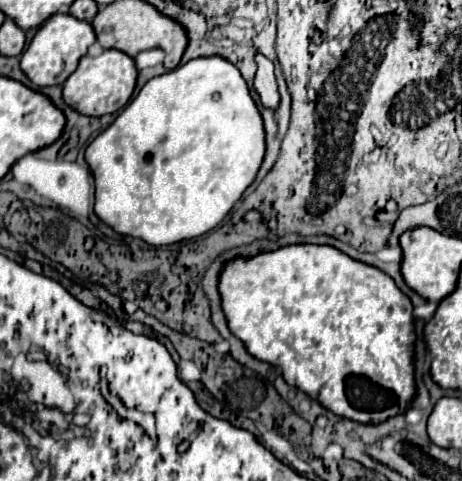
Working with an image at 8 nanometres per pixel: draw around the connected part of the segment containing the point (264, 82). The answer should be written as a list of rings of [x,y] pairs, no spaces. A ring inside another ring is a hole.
[[[256,55],[256,63],[258,63],[258,73],[254,79],[254,89],[258,91],[262,105],[276,109],[280,97],[278,97],[278,87],[274,77],[274,65],[264,55]]]

